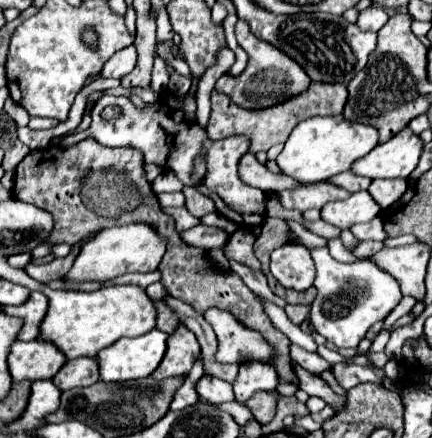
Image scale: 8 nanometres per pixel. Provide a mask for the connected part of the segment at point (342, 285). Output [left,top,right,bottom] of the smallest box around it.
[308,247,402,347]

